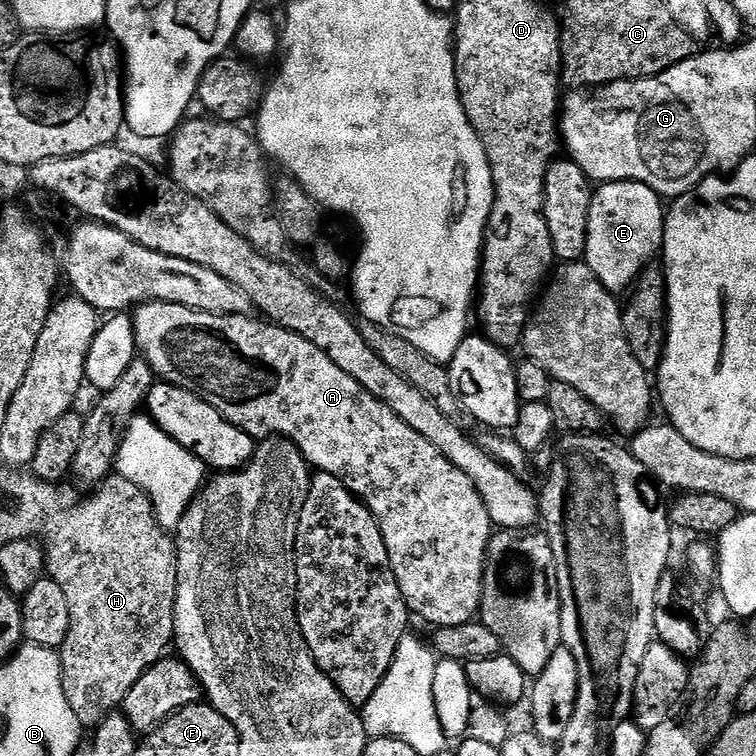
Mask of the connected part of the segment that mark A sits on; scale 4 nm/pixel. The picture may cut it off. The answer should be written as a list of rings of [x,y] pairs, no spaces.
[[[154,300],[150,304],[139,305],[132,316],[132,325],[136,335],[136,347],[139,355],[154,369],[157,377],[163,383],[173,384],[179,388],[185,388],[187,392],[193,392],[202,396],[214,410],[218,410],[230,423],[238,426],[246,434],[257,438],[271,438],[273,436],[283,436],[285,440],[293,440],[298,446],[298,450],[304,455],[305,460],[313,469],[334,474],[343,482],[359,500],[364,501],[364,505],[374,514],[378,526],[382,530],[382,538],[386,542],[386,554],[390,554],[390,566],[394,570],[394,578],[398,582],[398,590],[402,590],[402,598],[408,603],[409,613],[413,617],[421,616],[426,623],[432,624],[436,628],[445,628],[446,626],[462,626],[463,624],[473,623],[477,619],[480,611],[480,599],[482,598],[482,586],[484,585],[484,559],[488,553],[488,543],[492,541],[494,535],[494,525],[474,482],[462,474],[450,461],[443,456],[418,430],[410,430],[390,406],[378,402],[370,390],[358,386],[346,370],[341,370],[339,366],[334,366],[314,342],[306,342],[298,334],[294,334],[288,328],[280,328],[263,318],[257,318],[255,315],[247,316],[219,316],[209,312],[199,312],[196,308],[187,308],[181,304],[164,304],[160,300]]]

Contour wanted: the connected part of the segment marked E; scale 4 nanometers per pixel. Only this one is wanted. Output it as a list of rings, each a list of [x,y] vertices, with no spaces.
[[[615,180],[612,184],[600,184],[593,191],[584,260],[606,290],[627,293],[641,270],[653,263],[652,255],[661,251],[664,242],[665,215],[665,201],[642,182]]]

